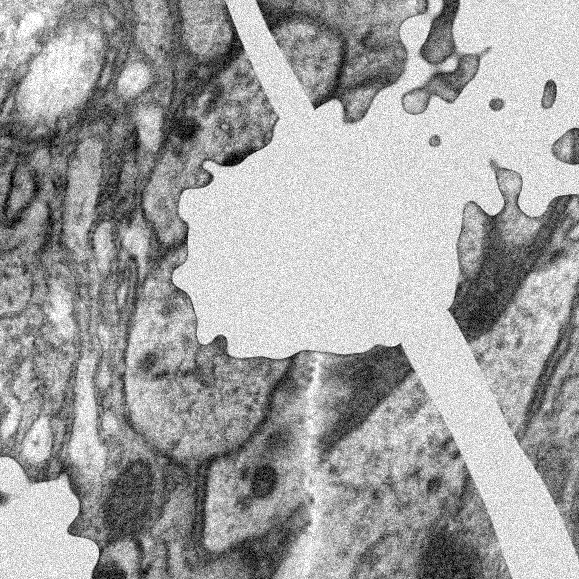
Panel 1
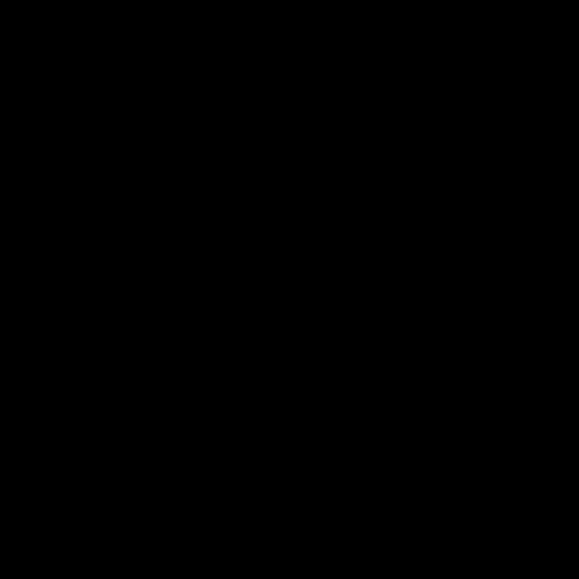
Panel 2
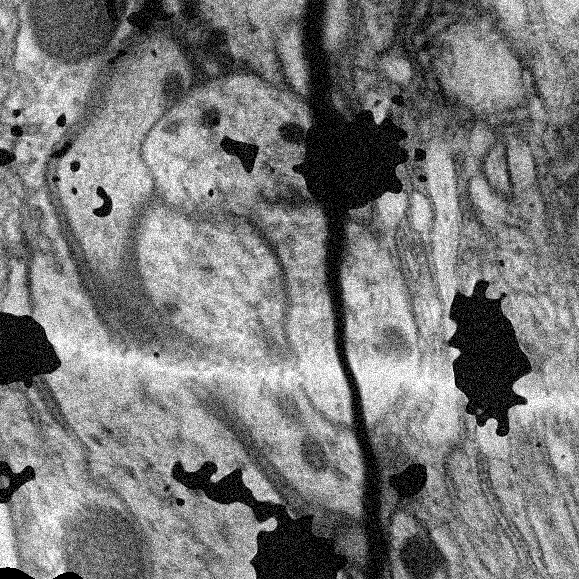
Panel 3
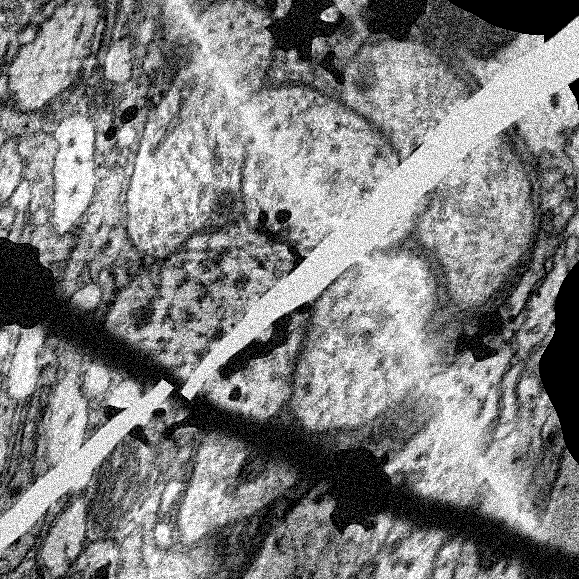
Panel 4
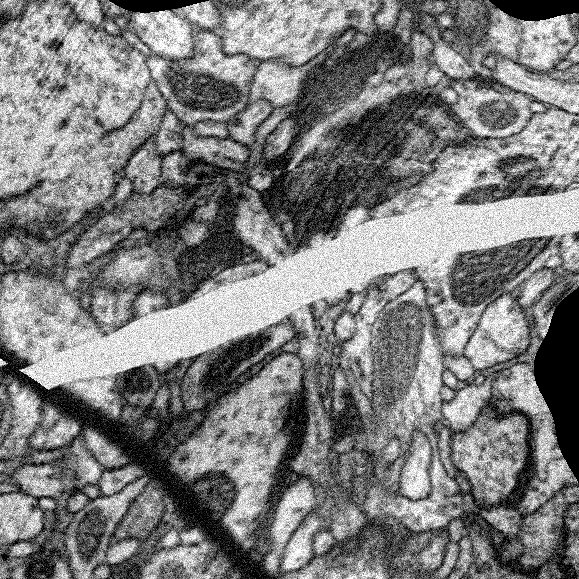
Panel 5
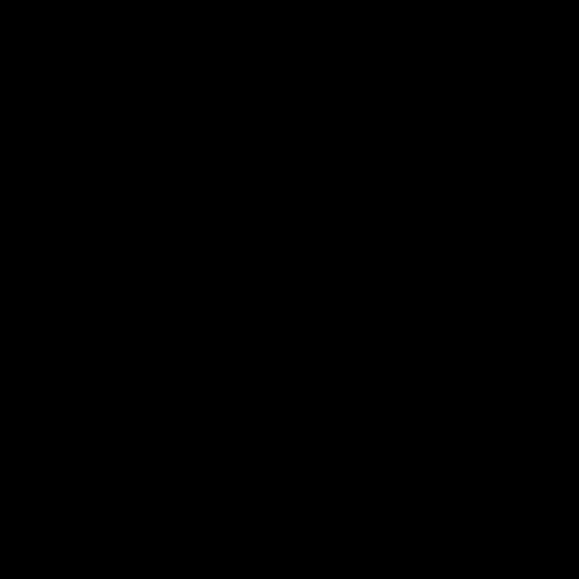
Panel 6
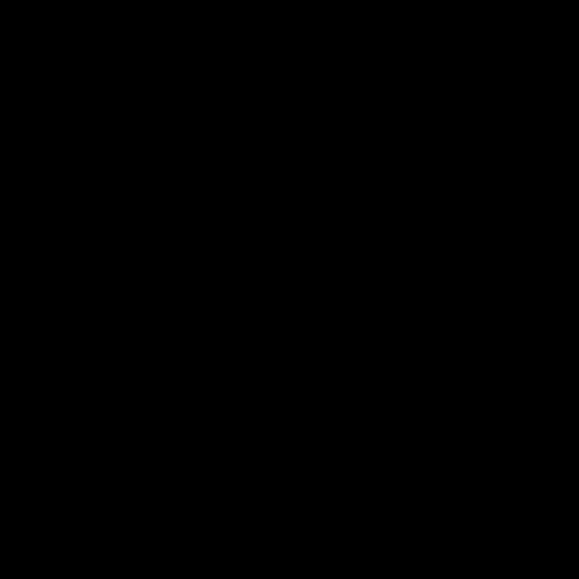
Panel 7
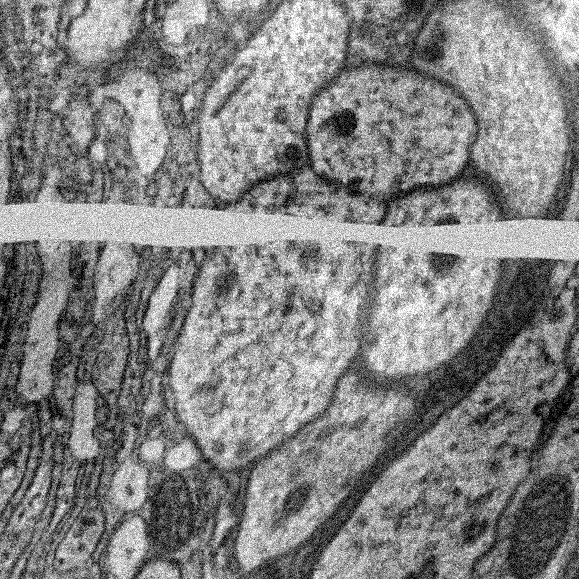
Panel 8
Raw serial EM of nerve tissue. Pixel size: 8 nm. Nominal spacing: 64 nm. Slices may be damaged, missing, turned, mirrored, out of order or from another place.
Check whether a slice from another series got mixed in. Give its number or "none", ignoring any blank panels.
5

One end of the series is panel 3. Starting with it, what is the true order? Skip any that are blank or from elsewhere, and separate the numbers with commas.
3, 1, 4, 8

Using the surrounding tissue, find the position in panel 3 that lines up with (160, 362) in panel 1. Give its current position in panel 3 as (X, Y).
(381, 335)

